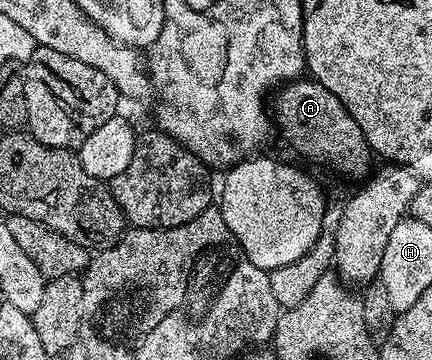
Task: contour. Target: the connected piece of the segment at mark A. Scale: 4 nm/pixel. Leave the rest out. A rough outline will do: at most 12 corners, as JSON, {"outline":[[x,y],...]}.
{"outline":[[315,79],[282,85],[282,138],[356,182],[375,153],[355,118]]}

